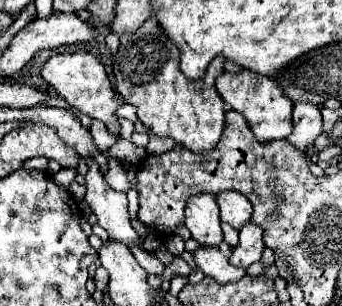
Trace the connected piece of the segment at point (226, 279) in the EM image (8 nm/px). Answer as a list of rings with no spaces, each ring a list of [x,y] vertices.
[[[223,241],[217,247],[199,247],[193,253],[197,269],[201,269],[207,277],[213,277],[217,283],[231,283],[239,281],[245,275],[245,269],[233,267],[229,263],[231,247]]]

